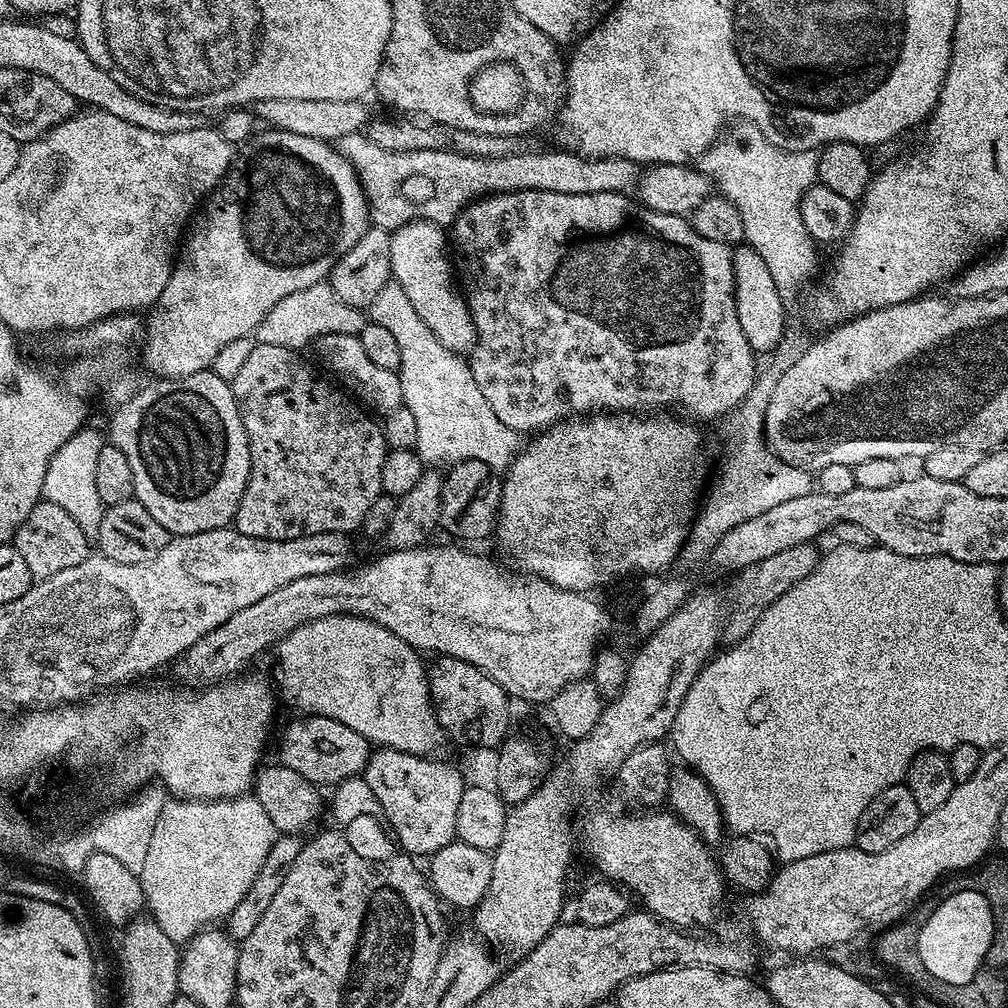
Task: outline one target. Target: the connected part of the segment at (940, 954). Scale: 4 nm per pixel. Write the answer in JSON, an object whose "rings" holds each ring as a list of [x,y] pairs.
{"rings":[[[960,888],[951,896],[943,897],[934,914],[930,914],[930,918],[920,926],[918,954],[922,958],[922,966],[926,966],[934,978],[943,982],[969,983],[976,972],[985,967],[987,951],[994,937],[995,919],[988,899],[972,888]]]}

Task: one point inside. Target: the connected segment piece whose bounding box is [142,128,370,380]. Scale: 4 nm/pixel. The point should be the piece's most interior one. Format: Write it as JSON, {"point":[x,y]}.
{"point":[289,207]}

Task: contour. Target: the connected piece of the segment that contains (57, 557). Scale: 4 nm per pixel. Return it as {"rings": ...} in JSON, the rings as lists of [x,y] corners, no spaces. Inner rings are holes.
{"rings":[[[43,498],[37,502],[34,510],[30,510],[30,514],[26,514],[26,518],[22,518],[22,526],[18,526],[10,543],[18,550],[18,554],[22,554],[33,581],[45,580],[54,574],[59,574],[61,570],[70,570],[70,566],[78,566],[78,562],[82,562],[90,555],[88,548],[90,537],[82,530],[82,526],[78,526],[78,522],[74,522],[74,518],[70,518],[70,514],[62,510],[62,506]]]}

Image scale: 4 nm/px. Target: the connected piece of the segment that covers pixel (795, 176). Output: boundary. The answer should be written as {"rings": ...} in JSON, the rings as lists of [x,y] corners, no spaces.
{"rings":[[[736,122],[694,162],[694,167],[699,172],[710,177],[713,185],[718,189],[719,195],[737,207],[741,214],[747,247],[754,249],[762,256],[767,269],[770,270],[771,277],[774,278],[778,294],[785,302],[791,302],[803,290],[804,283],[816,272],[818,245],[815,240],[810,238],[810,234],[802,222],[800,203],[802,194],[806,194],[810,185],[817,183],[819,157],[819,151],[814,148],[805,152],[791,152],[785,148],[774,146],[774,142],[770,142],[766,138],[766,134],[762,134],[762,130],[758,130],[756,124]]]}

